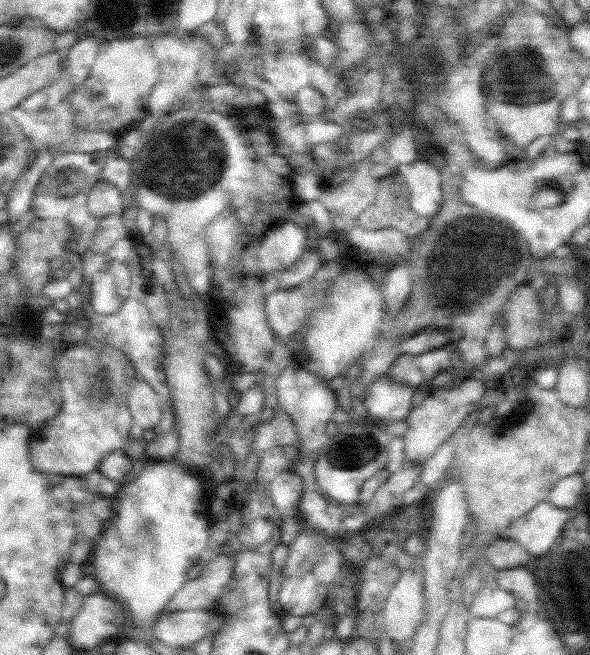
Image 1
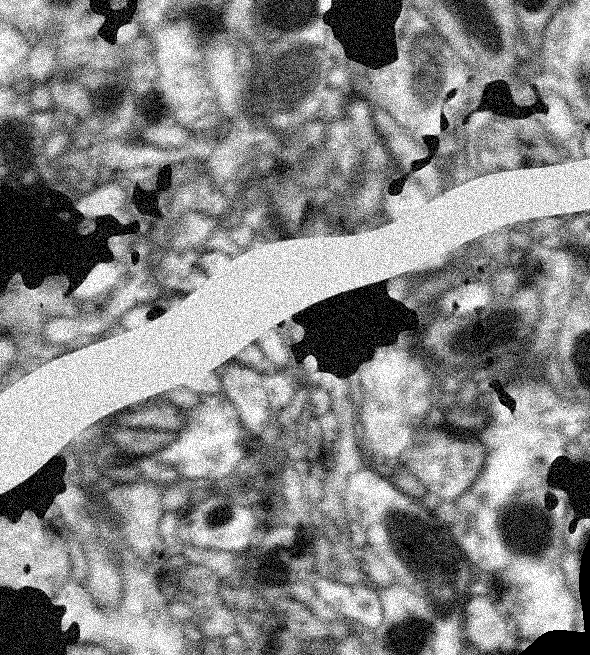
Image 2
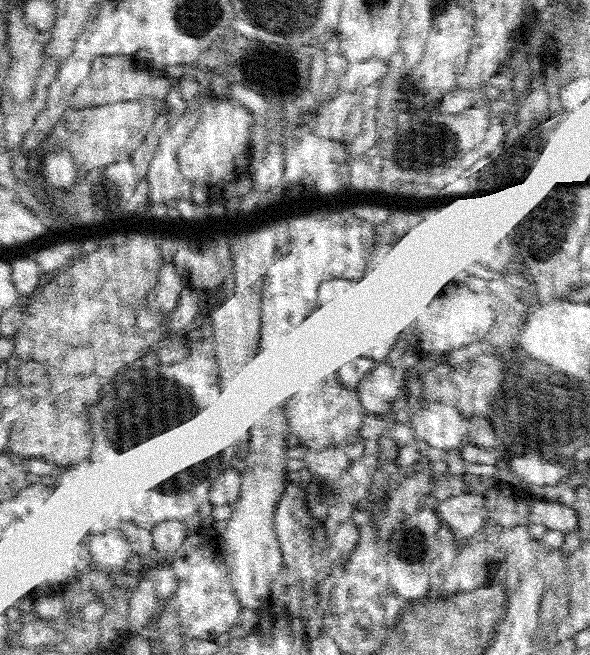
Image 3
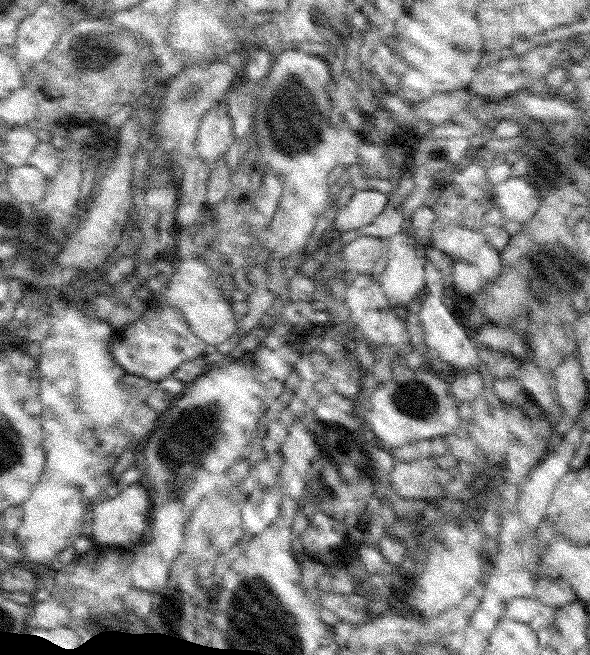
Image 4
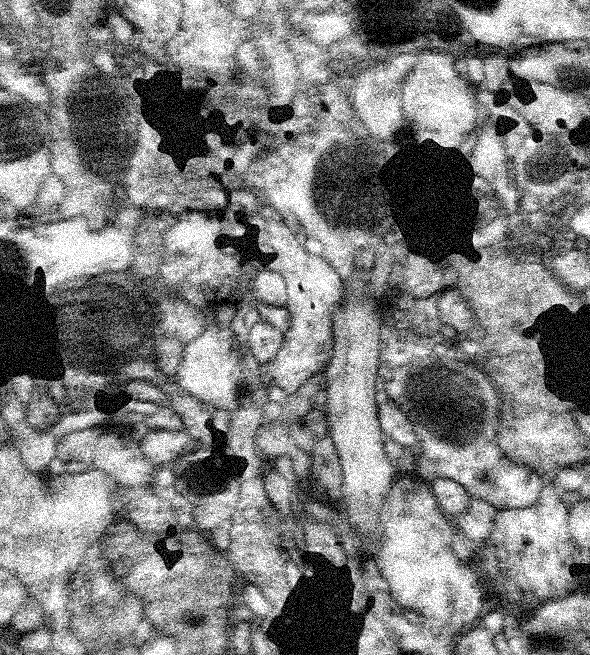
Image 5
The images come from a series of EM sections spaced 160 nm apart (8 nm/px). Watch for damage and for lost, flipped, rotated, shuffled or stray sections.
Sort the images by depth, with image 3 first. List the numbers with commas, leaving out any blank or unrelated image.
3, 5, 1, 4, 2

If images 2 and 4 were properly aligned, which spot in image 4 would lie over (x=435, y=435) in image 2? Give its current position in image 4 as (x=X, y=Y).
(x=158, y=325)

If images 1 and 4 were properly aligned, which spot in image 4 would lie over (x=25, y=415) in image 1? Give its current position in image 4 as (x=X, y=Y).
(x=104, y=323)

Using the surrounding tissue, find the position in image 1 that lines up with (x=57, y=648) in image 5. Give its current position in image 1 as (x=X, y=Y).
(x=487, y=579)

